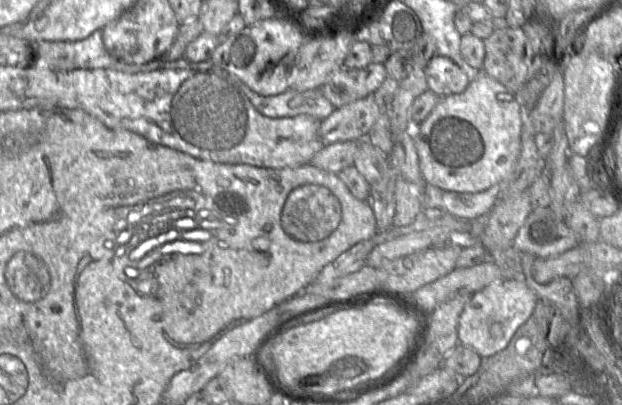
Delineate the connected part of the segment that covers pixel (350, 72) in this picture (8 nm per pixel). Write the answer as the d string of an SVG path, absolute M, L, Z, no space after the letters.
M344 61L343 65L338 66L327 76L326 81L319 89L335 108L339 108L355 100L374 94L386 77L386 68L382 63L372 62L364 68L349 68L345 65Z

